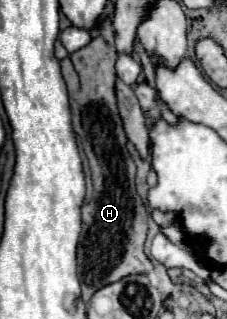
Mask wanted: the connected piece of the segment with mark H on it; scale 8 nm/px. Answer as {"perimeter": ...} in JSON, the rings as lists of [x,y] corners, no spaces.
{"perimeter":[[[104,18],[104,22],[98,24],[98,36],[60,62],[70,94],[72,126],[86,152],[94,182],[94,196],[82,206],[82,234],[78,244],[78,276],[82,282],[84,302],[88,302],[102,286],[112,284],[128,274],[152,272],[152,262],[144,254],[148,212],[134,186],[136,164],[126,150],[126,134],[114,96],[116,56],[118,52],[114,46],[112,22],[110,18]]]}

